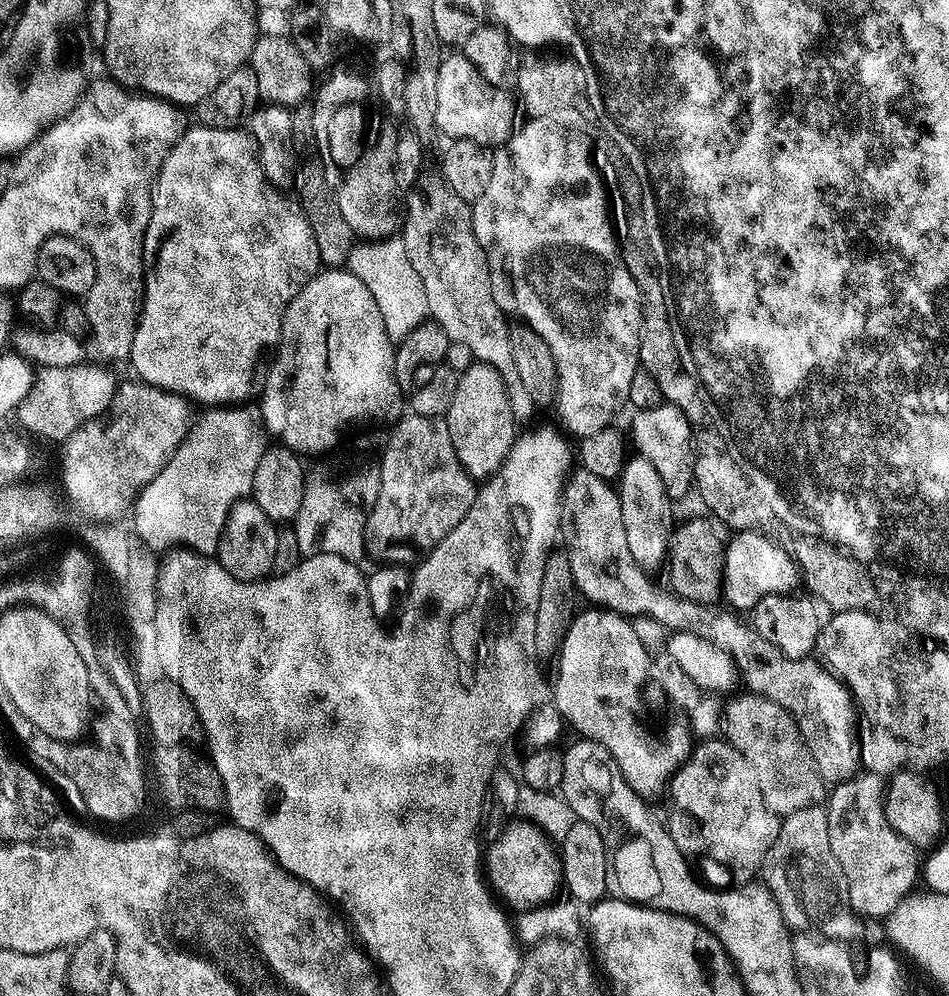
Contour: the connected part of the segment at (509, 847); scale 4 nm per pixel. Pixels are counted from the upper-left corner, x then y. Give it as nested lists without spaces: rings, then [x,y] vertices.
[[[520,818],[509,823],[502,835],[487,845],[482,864],[486,869],[486,880],[491,891],[509,909],[516,908],[517,913],[549,903],[556,896],[555,892],[562,888],[559,851],[554,847],[548,833],[531,820]]]

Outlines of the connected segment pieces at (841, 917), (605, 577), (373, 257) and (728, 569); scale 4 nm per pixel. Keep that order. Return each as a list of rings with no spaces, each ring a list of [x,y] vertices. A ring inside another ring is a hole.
[[[823,807],[798,810],[798,814],[781,819],[778,838],[774,838],[774,846],[770,846],[764,859],[762,883],[770,890],[774,902],[778,902],[789,929],[804,934],[819,934],[823,939],[841,942],[853,942],[859,938],[862,920],[848,897],[846,874],[842,874],[842,866],[838,866],[834,850],[830,850],[828,814]]]
[[[577,467],[575,471],[569,475],[568,479],[564,482],[564,495],[560,498],[560,536],[562,537],[563,547],[566,549],[568,557],[570,558],[570,570],[574,570],[574,582],[576,583],[576,591],[581,597],[584,596],[593,605],[599,606],[601,609],[609,612],[619,612],[621,616],[625,618],[637,618],[636,616],[649,616],[652,620],[657,620],[662,627],[668,628],[672,632],[689,632],[690,634],[698,634],[702,638],[706,638],[710,642],[714,642],[719,648],[726,649],[731,653],[733,660],[735,660],[737,667],[740,669],[742,675],[742,684],[745,684],[749,693],[765,696],[770,698],[770,702],[778,702],[778,706],[782,706],[794,717],[798,730],[804,736],[804,740],[808,744],[810,754],[814,758],[814,766],[818,770],[818,774],[824,779],[825,784],[829,786],[835,786],[843,782],[843,780],[850,780],[853,776],[857,775],[861,771],[862,765],[860,762],[860,729],[858,727],[858,705],[855,700],[852,699],[852,693],[849,692],[847,684],[840,679],[839,676],[832,670],[829,670],[819,659],[805,658],[802,660],[795,660],[790,658],[786,654],[782,654],[782,650],[778,650],[778,646],[774,646],[770,642],[766,642],[766,638],[762,638],[756,629],[744,624],[739,620],[736,615],[731,611],[723,612],[720,606],[713,606],[710,604],[699,604],[698,602],[690,602],[689,600],[681,600],[679,596],[673,594],[671,591],[659,588],[655,584],[653,577],[649,573],[644,572],[638,566],[638,562],[634,562],[633,556],[630,555],[630,546],[626,543],[626,526],[622,526],[622,502],[620,501],[620,493],[609,481],[603,480],[598,474],[590,474],[590,470],[586,470],[582,467]]]
[[[398,238],[366,242],[353,247],[348,270],[370,290],[382,311],[383,324],[393,342],[404,340],[407,334],[425,323],[428,306],[424,284],[412,267],[404,243]]]
[[[740,530],[724,549],[724,590],[723,597],[733,604],[731,607],[751,610],[762,598],[773,594],[788,594],[802,580],[802,573],[795,560],[785,548],[762,532]]]

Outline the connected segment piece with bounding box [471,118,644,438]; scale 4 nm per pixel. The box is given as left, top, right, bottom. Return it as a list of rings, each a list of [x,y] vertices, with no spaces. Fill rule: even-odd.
[[[525,119],[525,124],[513,133],[506,143],[499,145],[492,152],[492,173],[490,182],[482,196],[475,200],[472,207],[473,232],[482,250],[488,259],[489,274],[493,281],[508,280],[508,288],[512,291],[512,304],[521,321],[535,330],[546,342],[550,354],[556,363],[556,394],[554,404],[560,415],[559,423],[565,433],[573,432],[576,438],[583,438],[590,434],[598,434],[598,430],[609,427],[620,407],[628,404],[630,381],[633,380],[640,363],[640,329],[644,327],[644,304],[642,293],[630,270],[624,265],[621,245],[618,236],[612,233],[612,220],[608,217],[608,196],[604,193],[604,184],[600,181],[600,172],[596,169],[597,162],[594,155],[588,151],[588,144],[579,137],[563,131],[562,127],[554,124],[536,122],[534,119]]]

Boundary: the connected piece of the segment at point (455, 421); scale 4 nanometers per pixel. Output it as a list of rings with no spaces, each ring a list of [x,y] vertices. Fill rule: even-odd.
[[[474,362],[465,372],[459,373],[460,381],[454,390],[454,402],[446,417],[450,442],[473,480],[483,482],[493,476],[512,449],[518,435],[518,423],[511,414],[506,386],[498,370],[488,364]]]

